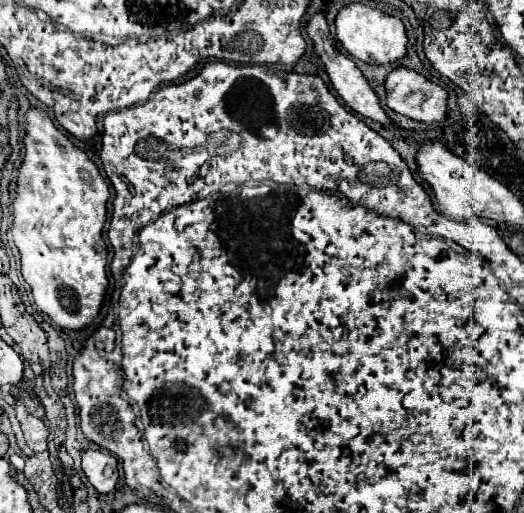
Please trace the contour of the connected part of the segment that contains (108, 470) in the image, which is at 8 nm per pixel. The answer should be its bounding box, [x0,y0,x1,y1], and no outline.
[82,450,118,492]

